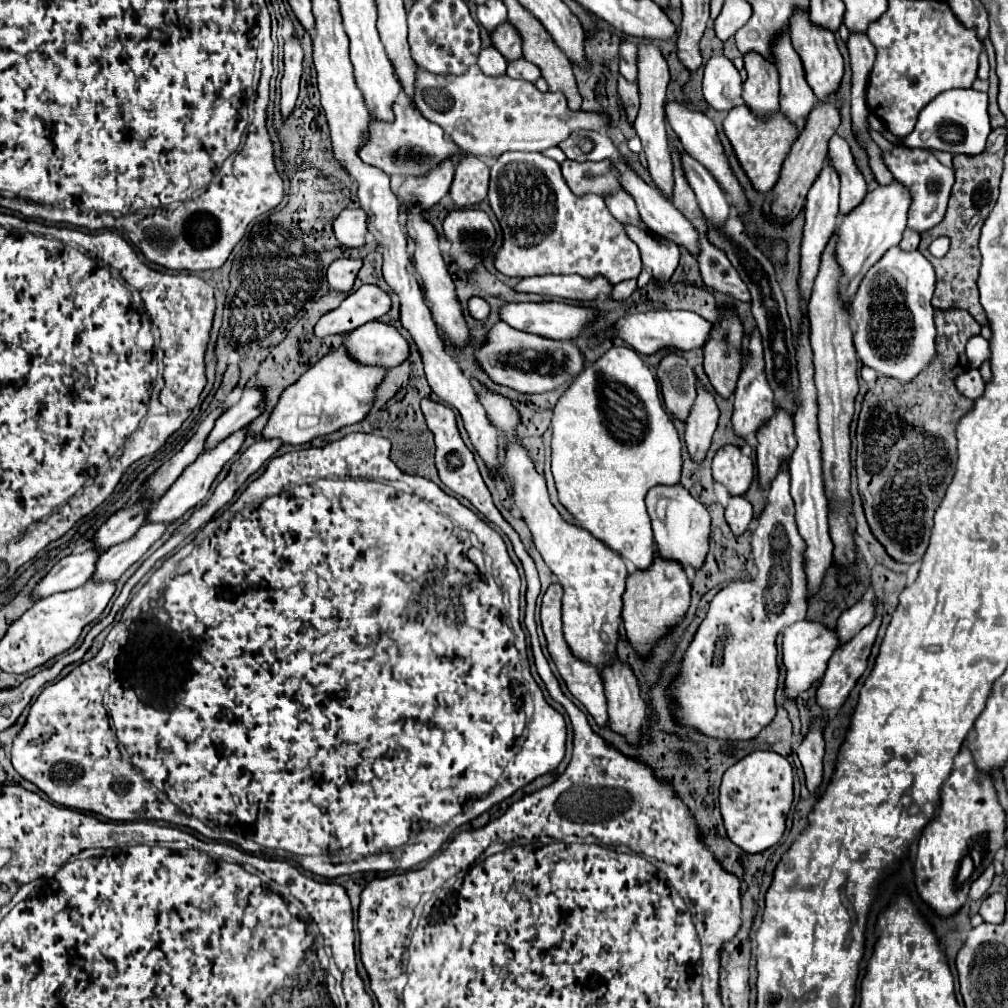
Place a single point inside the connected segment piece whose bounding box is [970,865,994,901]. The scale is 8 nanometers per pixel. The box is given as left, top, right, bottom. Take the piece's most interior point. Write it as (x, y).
(982, 884)

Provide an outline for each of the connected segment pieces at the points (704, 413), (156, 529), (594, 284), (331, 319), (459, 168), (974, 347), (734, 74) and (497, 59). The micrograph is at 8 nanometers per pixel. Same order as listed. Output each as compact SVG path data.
M698 383L696 401L686 419L686 445L694 461L702 461L712 441L712 433L718 423L718 405L714 397Z
M144 523L142 529L138 529L138 533L130 537L130 541L122 541L112 549L104 551L98 559L96 573L92 575L92 579L120 579L120 575L166 533L166 527L168 523Z
M538 275L538 277L520 279L514 291L588 301L596 299L598 295L608 295L612 291L612 285L604 277L588 281L580 275Z
M362 285L358 291L348 295L338 309L326 313L322 321L314 327L316 337L328 337L336 333L354 331L362 323L376 321L386 315L392 307L392 301L386 291L378 285Z
M466 155L456 165L456 175L450 187L450 199L458 207L470 207L486 199L490 169L476 155Z
M972 337L966 345L966 355L968 355L968 361L970 361L970 367L974 369L980 369L984 361L990 359L990 351L986 347L986 341L982 337Z
M712 55L704 65L702 89L710 107L718 111L730 111L732 101L742 93L742 79L728 57Z
M488 47L488 49L482 49L482 51L480 51L478 67L480 67L486 75L492 75L492 77L506 75L506 59L504 59L494 47Z

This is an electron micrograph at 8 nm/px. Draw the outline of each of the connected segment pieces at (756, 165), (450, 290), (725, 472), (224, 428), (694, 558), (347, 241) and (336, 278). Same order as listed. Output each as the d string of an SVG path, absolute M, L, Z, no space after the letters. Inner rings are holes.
M740 105L734 107L724 119L724 133L736 153L736 159L740 161L744 173L748 175L752 187L760 193L768 193L780 175L782 163L794 139L798 137L798 129L794 129L794 125L790 125L790 121L786 121L782 113L774 113L768 121L760 121L750 113L746 105Z
M410 211L406 213L406 231L410 235L410 239L416 243L416 253L414 253L414 259L416 259L416 271L418 275L422 277L424 281L424 287L426 287L426 297L430 301L430 311L432 311L432 317L434 317L434 323L440 325L448 337L454 341L454 345L458 347L464 347L466 341L470 339L468 337L468 325L462 317L462 309L460 309L460 303L454 295L454 283L452 283L452 277L446 269L446 263L440 255L440 247L438 247L438 233L434 231L434 227L422 217L420 211Z
M726 445L714 455L712 477L722 483L730 495L746 495L754 479L752 459L744 457L738 447Z
M262 387L244 389L242 399L236 405L232 405L230 409L226 409L222 413L222 417L218 417L216 427L212 429L212 433L206 439L206 447L214 447L222 439L226 439L230 433L234 433L234 431L242 429L244 425L248 425L250 421L254 421L254 417L258 417L258 413L262 413L262 405L264 405Z
M658 485L658 487L650 489L646 495L646 505L648 505L650 519L652 519L658 555L666 561L678 561L684 569L698 571L702 561L706 561L708 543L710 543L710 515L706 511L706 507L700 501L696 501L682 485L674 485L674 487ZM660 499L668 501L662 519L656 513Z
M344 209L338 219L334 221L334 233L338 241L346 247L362 247L366 243L366 211L358 209Z
M338 259L328 267L328 285L336 291L350 291L362 267L362 259Z

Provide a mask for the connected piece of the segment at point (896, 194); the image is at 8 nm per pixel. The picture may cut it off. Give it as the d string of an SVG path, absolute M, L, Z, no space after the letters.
M894 181L888 187L876 187L872 193L868 193L864 197L864 201L852 209L848 215L842 217L842 221L838 223L838 231L836 231L836 261L840 271L840 279L838 279L838 297L840 301L848 307L850 301L854 299L858 285L862 281L862 277L866 275L866 271L882 259L882 255L900 243L902 233L906 229L906 213L910 207L910 195L908 191Z

